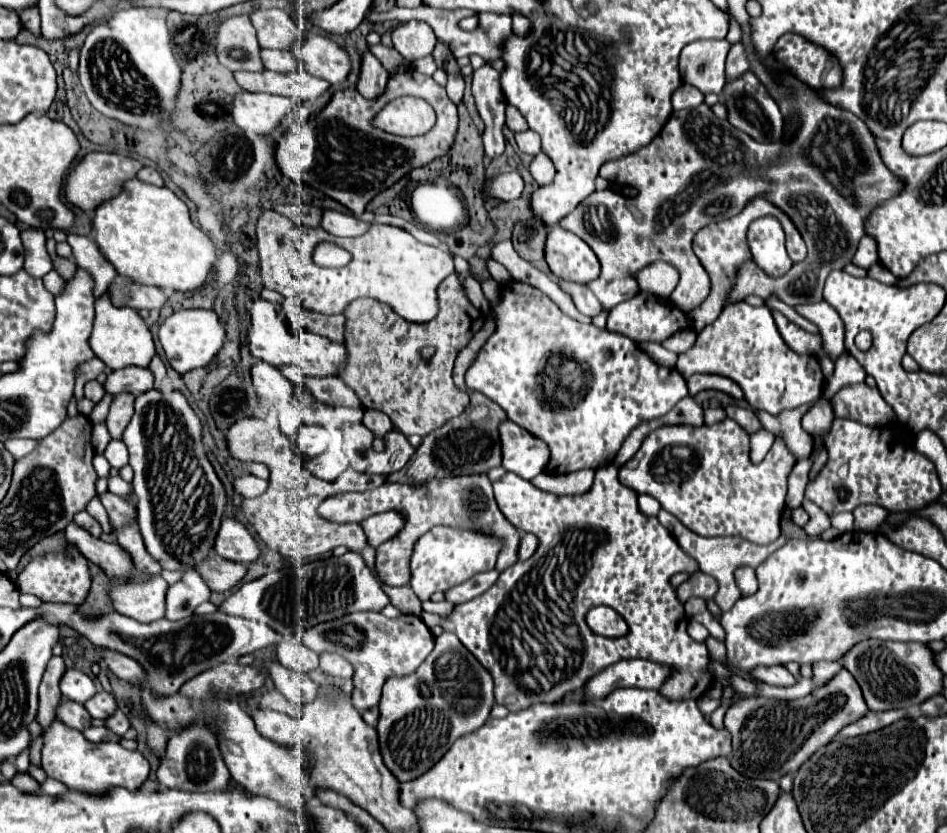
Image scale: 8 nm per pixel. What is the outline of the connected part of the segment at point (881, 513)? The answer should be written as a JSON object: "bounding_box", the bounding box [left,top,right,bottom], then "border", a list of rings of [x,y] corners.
{"bounding_box":[854,504,888,530],"border":[[[864,504],[864,506],[858,506],[854,510],[854,526],[856,530],[878,530],[880,524],[886,520],[888,516],[888,510],[884,510],[882,506],[872,506],[872,504]]]}

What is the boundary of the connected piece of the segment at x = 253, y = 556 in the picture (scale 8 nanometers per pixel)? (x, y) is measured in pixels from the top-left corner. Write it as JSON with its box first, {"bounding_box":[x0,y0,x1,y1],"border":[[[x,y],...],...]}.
{"bounding_box":[214,518,260,564],"border":[[[224,518],[214,550],[218,556],[228,558],[232,562],[250,564],[260,556],[260,544],[252,536],[252,532],[234,518]]]}

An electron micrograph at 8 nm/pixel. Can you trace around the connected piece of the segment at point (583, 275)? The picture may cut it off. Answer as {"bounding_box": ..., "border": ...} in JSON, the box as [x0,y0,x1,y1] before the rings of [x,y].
{"bounding_box":[546,226,600,284],"border":[[[552,226],[548,232],[546,262],[554,276],[568,282],[588,284],[600,274],[600,262],[592,248],[562,226]]]}

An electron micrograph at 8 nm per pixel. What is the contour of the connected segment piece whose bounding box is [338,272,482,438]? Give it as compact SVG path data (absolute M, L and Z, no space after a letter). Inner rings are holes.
M456 272L450 274L440 284L438 302L440 302L440 314L432 322L426 322L426 324L412 324L412 322L400 318L394 310L390 310L388 304L382 304L372 298L354 300L352 306L348 306L344 312L346 320L348 320L344 344L348 346L350 356L348 356L346 368L338 376L344 380L344 384L348 384L358 394L364 408L380 410L380 412L388 414L394 428L398 428L404 436L418 434L424 438L426 434L430 434L432 430L436 430L444 422L448 422L450 418L462 414L470 402L468 394L458 390L456 384L452 382L452 364L454 364L454 358L458 356L458 352L472 340L472 336L482 326L480 310L476 310L472 306L472 302L468 302L460 276ZM426 346L436 348L436 352L430 360L426 360L420 354L420 350Z

